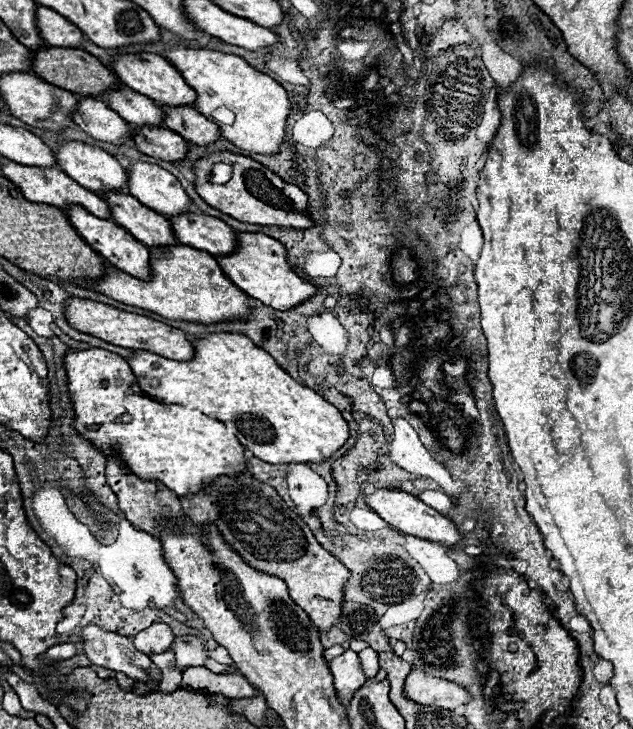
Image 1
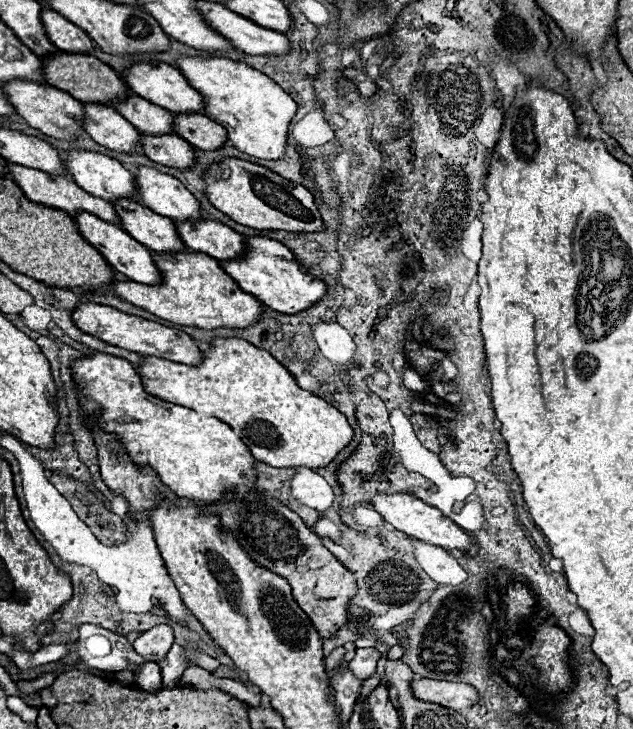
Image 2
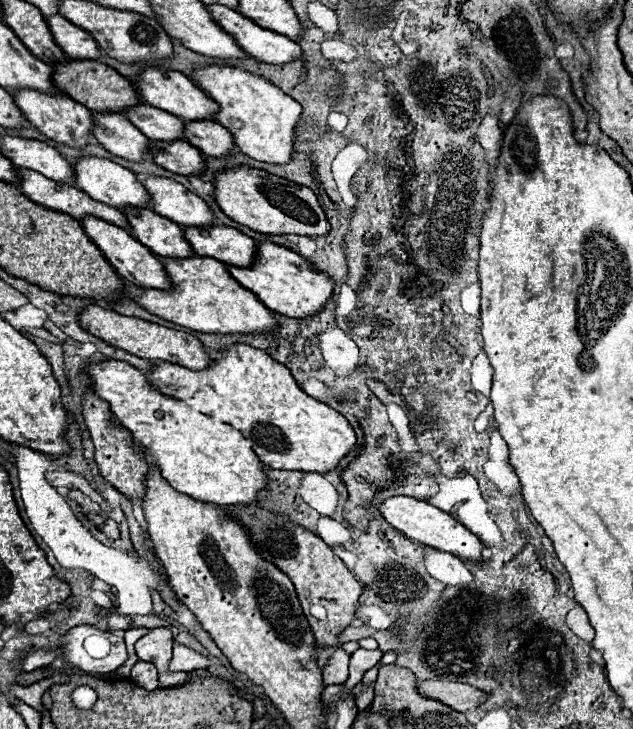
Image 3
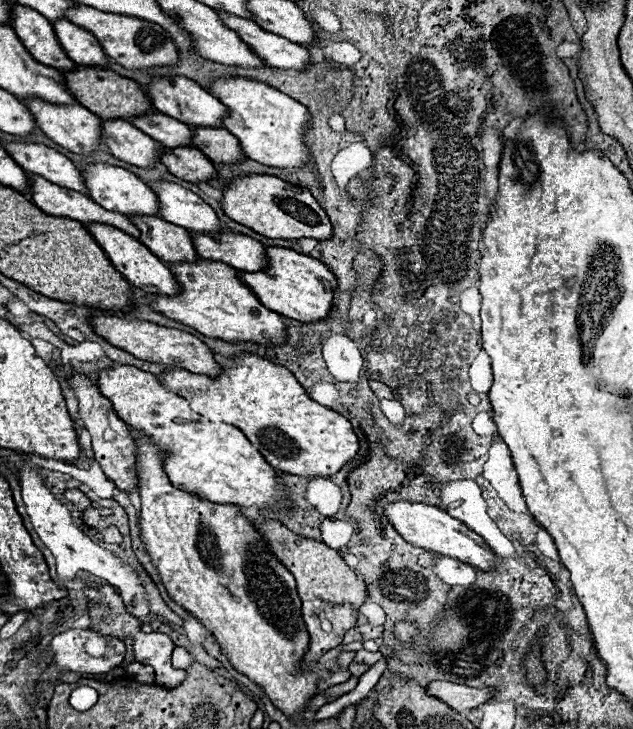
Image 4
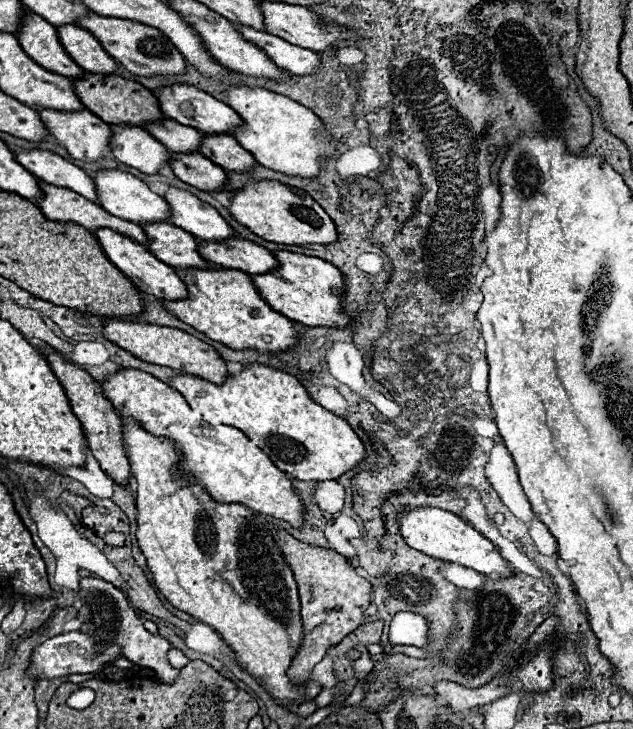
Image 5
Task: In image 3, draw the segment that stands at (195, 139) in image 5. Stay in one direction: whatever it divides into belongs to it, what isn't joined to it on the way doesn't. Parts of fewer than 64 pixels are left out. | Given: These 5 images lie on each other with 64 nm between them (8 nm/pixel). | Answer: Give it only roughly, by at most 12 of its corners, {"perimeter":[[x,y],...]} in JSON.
{"perimeter":[[146,102],[124,116],[150,140],[184,140],[184,122]]}

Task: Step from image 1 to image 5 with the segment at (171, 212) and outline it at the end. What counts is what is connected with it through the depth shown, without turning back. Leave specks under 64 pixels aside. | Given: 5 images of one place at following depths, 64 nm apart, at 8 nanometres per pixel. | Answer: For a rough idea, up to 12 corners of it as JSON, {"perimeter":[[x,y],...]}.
{"perimeter":[[170,188],[170,222],[198,240],[222,242],[236,232],[194,194]]}

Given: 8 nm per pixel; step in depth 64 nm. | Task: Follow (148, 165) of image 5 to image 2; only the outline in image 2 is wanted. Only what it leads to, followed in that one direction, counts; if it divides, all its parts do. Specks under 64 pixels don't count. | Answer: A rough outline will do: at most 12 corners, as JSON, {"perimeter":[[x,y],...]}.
{"perimeter":[[84,104],[84,130],[104,148],[136,154],[140,132],[114,108]]}

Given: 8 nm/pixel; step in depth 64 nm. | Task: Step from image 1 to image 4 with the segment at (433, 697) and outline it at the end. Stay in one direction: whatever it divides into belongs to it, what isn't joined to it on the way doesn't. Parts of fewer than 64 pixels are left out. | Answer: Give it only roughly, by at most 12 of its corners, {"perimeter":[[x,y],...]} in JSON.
{"perimeter":[[430,682],[426,692],[456,712],[494,698],[492,688]]}

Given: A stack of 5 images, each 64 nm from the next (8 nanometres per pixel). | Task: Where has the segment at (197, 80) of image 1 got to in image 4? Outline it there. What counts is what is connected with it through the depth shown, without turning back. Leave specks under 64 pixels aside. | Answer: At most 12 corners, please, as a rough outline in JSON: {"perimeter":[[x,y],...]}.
{"perimeter":[[220,78],[224,128],[250,160],[304,168],[310,112],[268,84]]}

